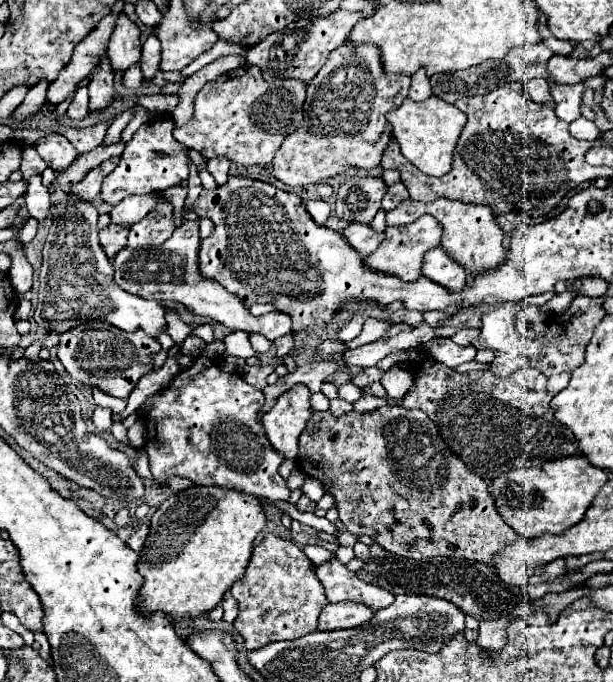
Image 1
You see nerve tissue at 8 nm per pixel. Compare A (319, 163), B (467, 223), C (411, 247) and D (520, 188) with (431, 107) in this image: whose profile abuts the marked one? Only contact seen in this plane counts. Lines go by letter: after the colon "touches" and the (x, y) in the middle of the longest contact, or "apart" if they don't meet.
A: touches (387, 119)
B: apart
C: apart
D: touches (453, 154)

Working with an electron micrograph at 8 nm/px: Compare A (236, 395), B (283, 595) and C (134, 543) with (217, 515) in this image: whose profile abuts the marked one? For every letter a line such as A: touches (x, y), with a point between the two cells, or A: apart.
A: touches (229, 488)
B: touches (245, 568)
C: touches (145, 539)

